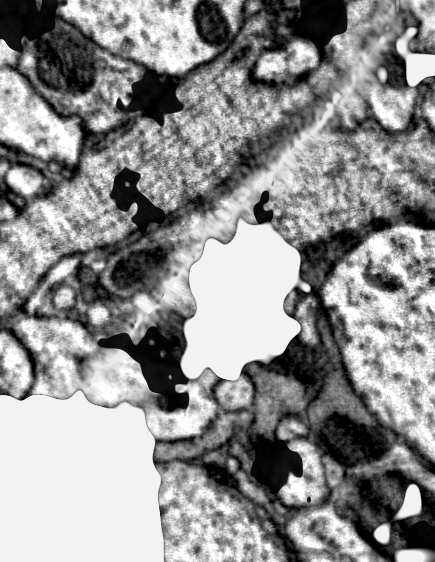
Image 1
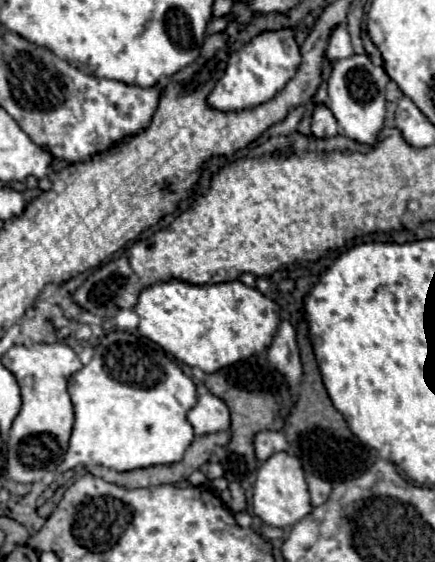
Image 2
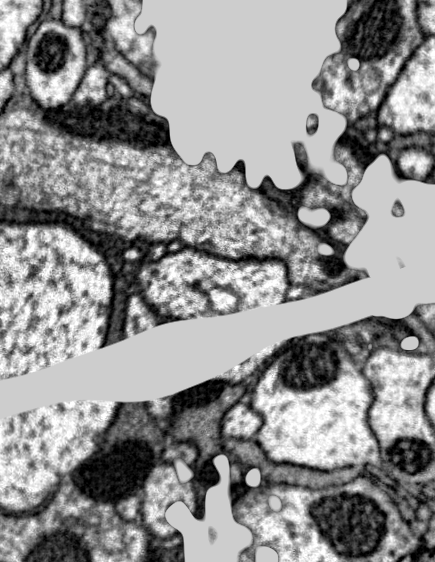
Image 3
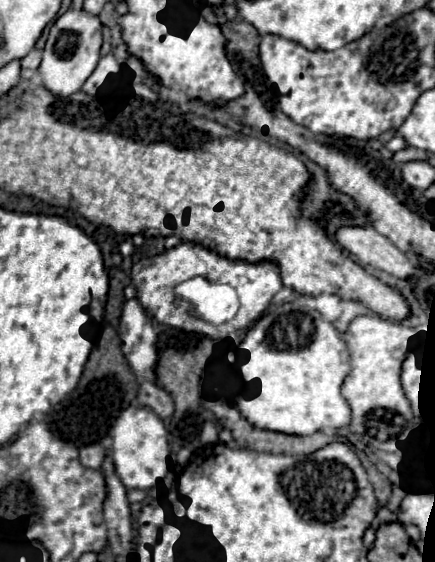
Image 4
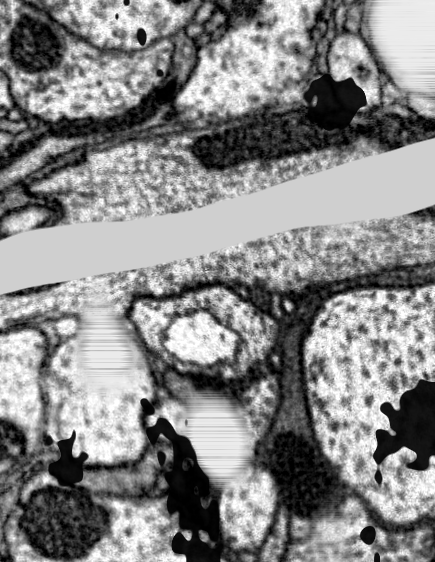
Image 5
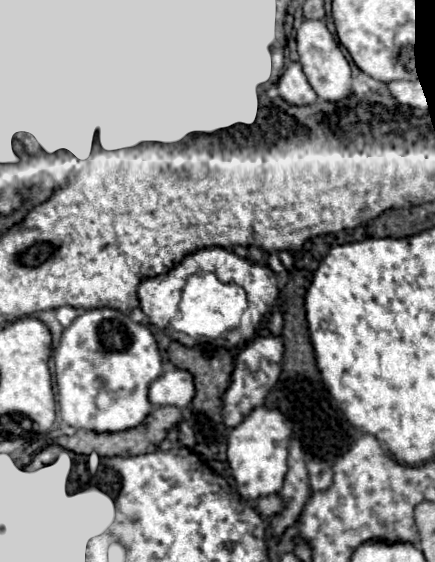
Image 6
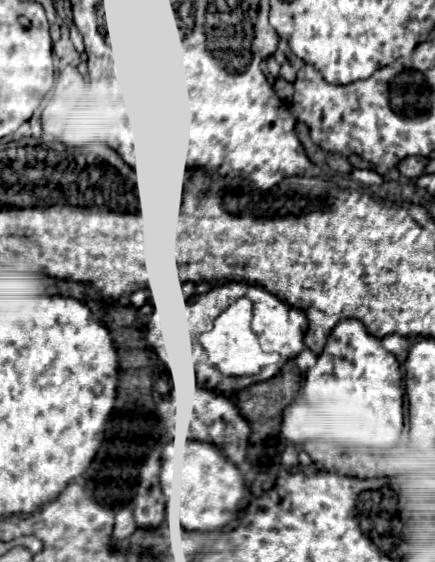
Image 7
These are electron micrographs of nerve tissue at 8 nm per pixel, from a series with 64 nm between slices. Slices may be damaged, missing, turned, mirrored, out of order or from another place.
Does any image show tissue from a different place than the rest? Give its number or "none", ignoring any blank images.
none

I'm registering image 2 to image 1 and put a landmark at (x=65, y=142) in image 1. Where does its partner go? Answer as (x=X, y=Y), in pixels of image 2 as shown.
(x=42, y=162)

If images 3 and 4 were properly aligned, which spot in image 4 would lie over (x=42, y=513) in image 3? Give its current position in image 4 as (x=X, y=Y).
(x=9, y=449)

